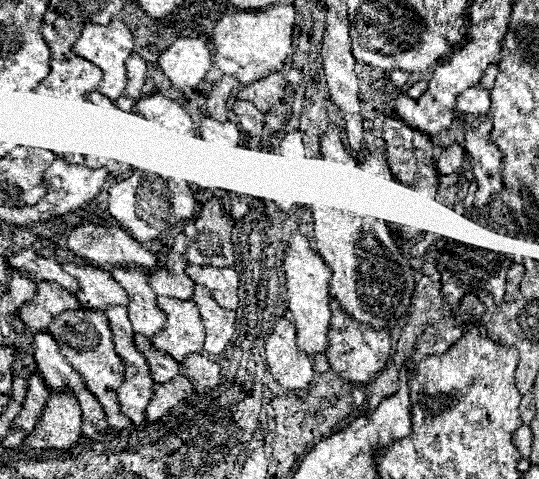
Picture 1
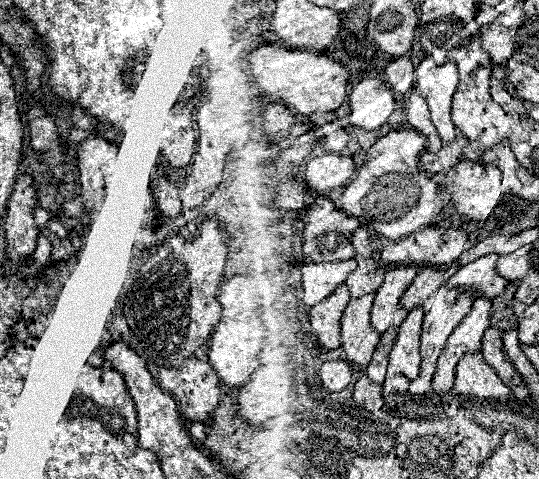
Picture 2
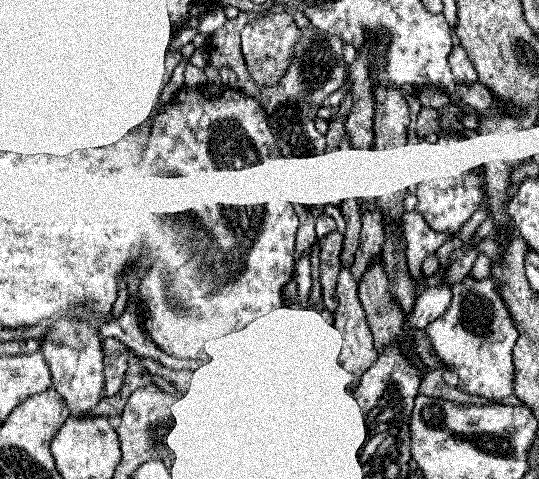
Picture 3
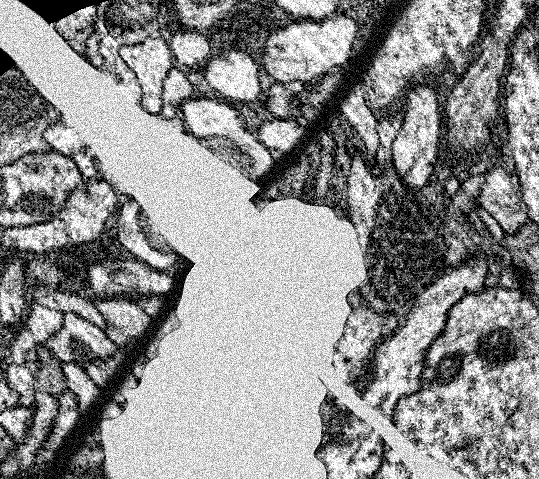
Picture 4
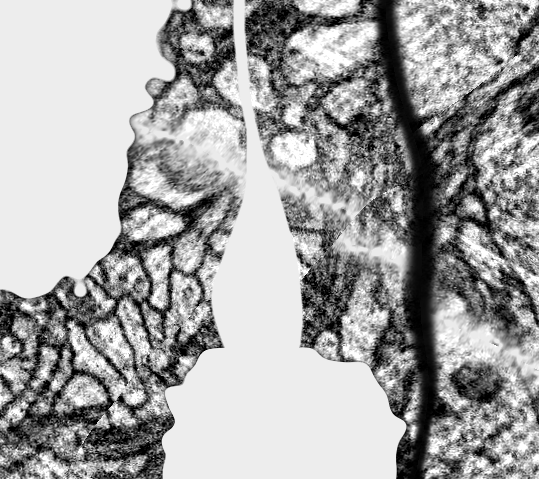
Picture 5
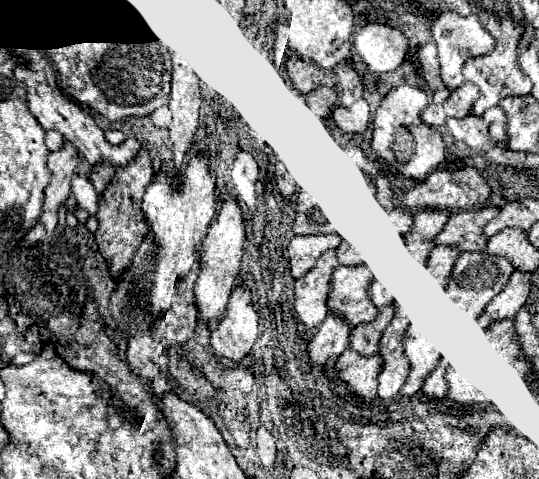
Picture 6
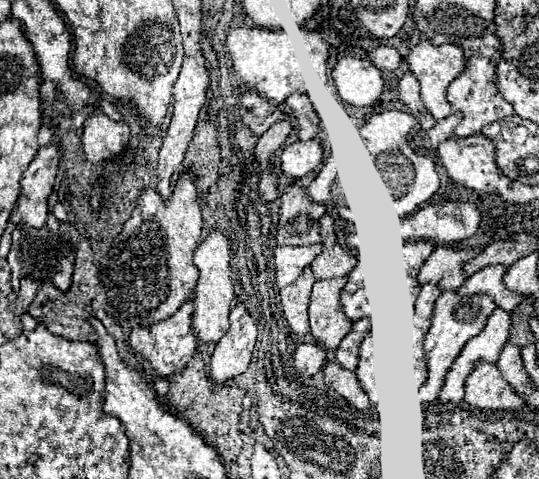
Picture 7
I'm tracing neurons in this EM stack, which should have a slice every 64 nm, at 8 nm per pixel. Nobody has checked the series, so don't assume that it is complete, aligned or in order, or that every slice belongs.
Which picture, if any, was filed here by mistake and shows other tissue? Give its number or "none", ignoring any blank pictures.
3

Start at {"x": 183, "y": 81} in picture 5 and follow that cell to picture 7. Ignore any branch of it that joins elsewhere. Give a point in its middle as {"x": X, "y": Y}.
{"x": 409, "y": 88}

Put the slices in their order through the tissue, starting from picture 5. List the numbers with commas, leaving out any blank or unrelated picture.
5, 4, 2, 7, 1, 6

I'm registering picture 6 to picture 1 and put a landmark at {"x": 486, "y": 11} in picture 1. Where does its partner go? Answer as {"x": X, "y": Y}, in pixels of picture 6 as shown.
{"x": 35, "y": 70}

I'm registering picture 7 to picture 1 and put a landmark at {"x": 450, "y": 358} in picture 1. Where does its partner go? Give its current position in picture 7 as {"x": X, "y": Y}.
{"x": 65, "y": 346}

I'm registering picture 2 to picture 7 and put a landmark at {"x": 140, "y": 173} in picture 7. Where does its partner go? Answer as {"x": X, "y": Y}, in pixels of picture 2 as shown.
{"x": 167, "y": 202}

